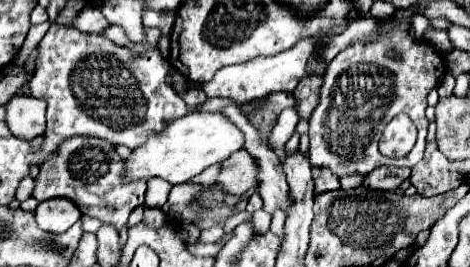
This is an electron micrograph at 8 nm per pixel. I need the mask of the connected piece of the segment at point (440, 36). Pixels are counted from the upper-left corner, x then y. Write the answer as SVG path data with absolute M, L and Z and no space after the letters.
M432 27L432 31L428 31L426 41L432 43L438 51L448 51L448 53L450 53L450 51L454 49L452 41L448 39L448 33L446 33L446 31L440 31L440 29L434 29L434 27Z

